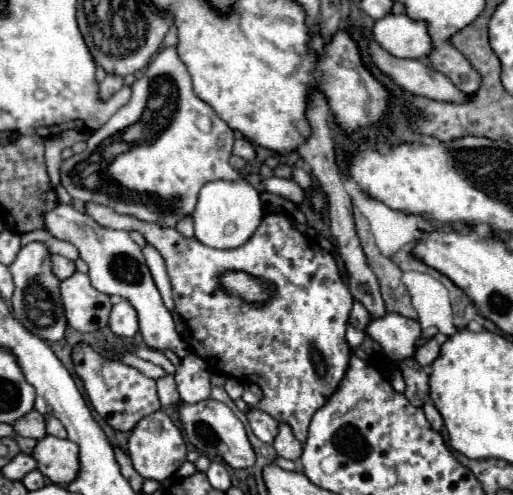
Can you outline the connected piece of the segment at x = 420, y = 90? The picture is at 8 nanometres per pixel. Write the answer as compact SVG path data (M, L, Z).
M370 38L370 56L374 64L390 76L400 88L416 96L440 100L440 102L468 102L468 94L458 90L444 74L432 68L426 60L404 60L388 54Z

